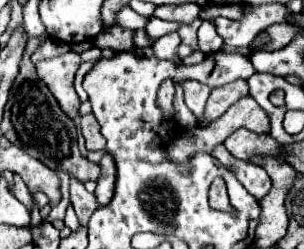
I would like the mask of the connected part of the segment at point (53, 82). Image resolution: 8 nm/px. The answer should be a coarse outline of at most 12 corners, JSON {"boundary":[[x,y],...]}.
{"boundary":[[75,52],[35,64],[63,112],[77,116],[73,88],[81,58]]}

